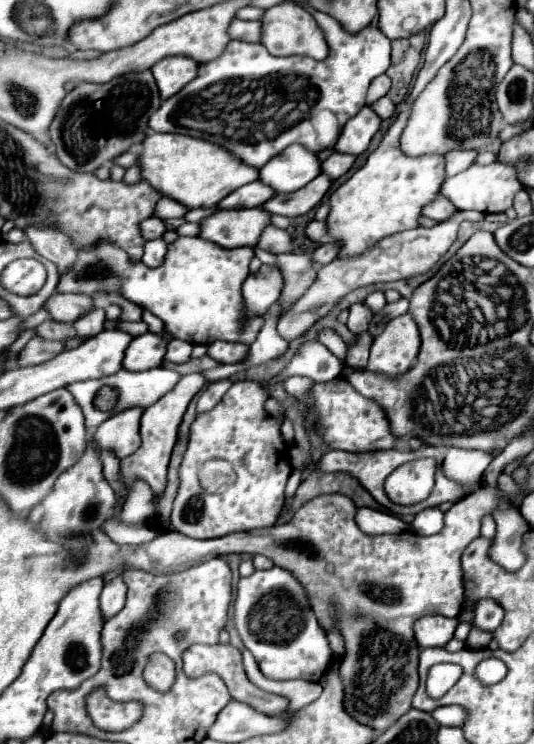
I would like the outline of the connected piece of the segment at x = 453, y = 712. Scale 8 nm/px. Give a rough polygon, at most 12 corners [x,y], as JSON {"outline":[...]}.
{"outline":[[440,706],[431,715],[440,726],[462,726],[460,706]]}

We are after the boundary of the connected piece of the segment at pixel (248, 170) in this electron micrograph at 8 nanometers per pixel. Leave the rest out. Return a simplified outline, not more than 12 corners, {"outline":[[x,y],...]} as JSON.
{"outline":[[154,132],[144,182],[188,210],[258,180],[220,146]]}

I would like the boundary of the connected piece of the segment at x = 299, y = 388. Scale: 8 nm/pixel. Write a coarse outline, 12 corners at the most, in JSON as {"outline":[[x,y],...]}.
{"outline":[[292,376],[284,380],[284,390],[302,400],[310,400],[310,378]]}

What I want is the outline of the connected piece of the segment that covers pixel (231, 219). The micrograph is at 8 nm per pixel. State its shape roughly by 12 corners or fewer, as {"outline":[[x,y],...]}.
{"outline":[[262,208],[218,210],[200,238],[226,250],[254,248],[270,224]]}

